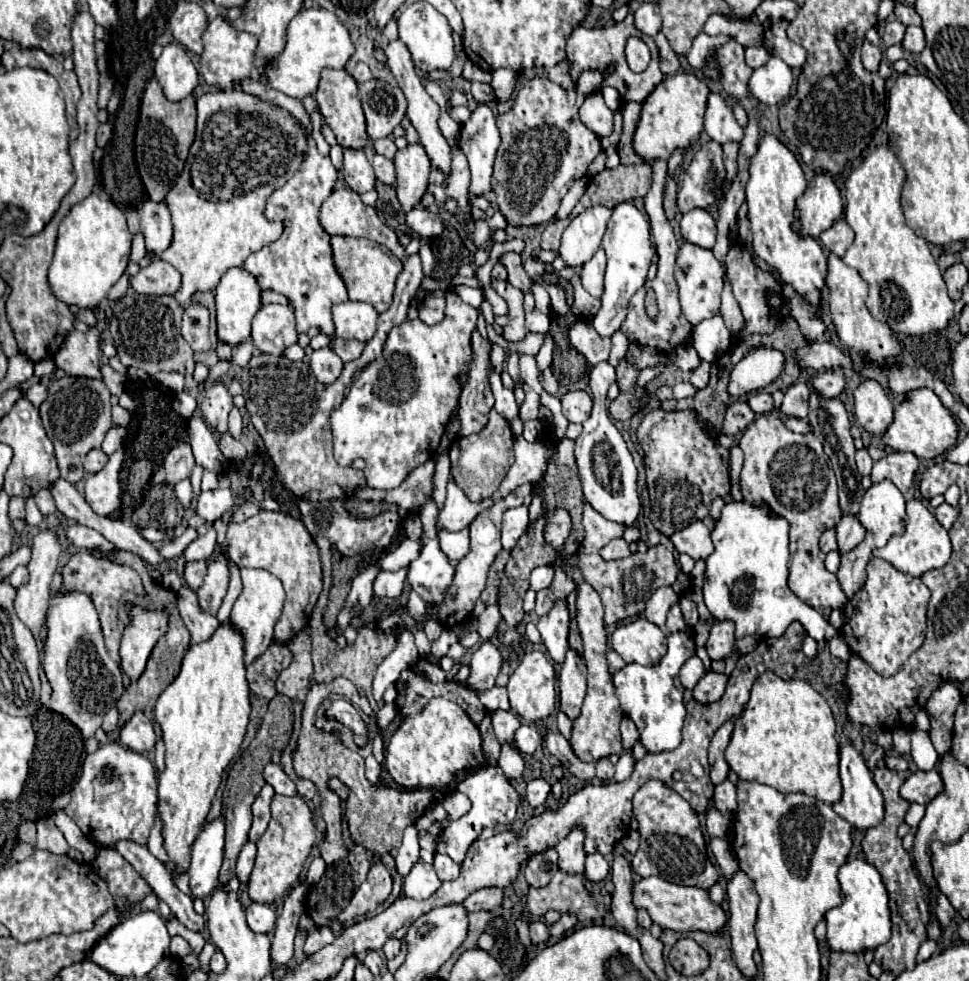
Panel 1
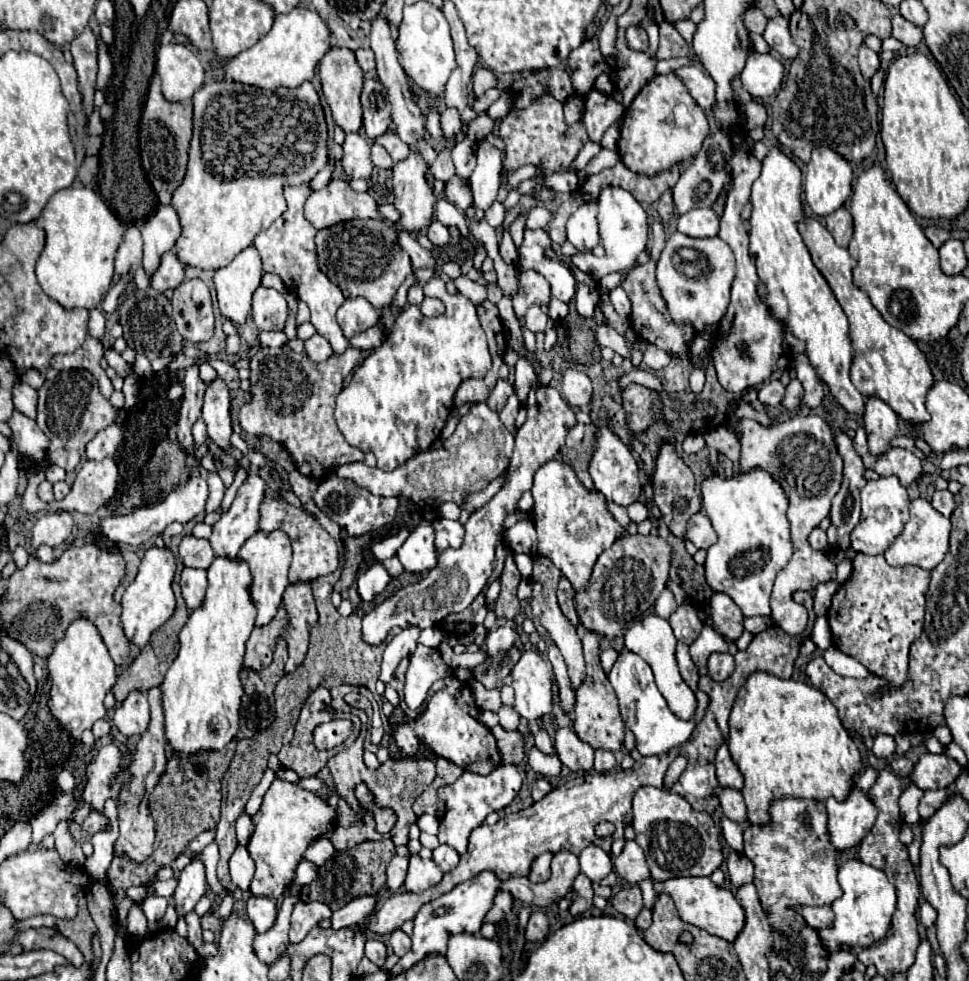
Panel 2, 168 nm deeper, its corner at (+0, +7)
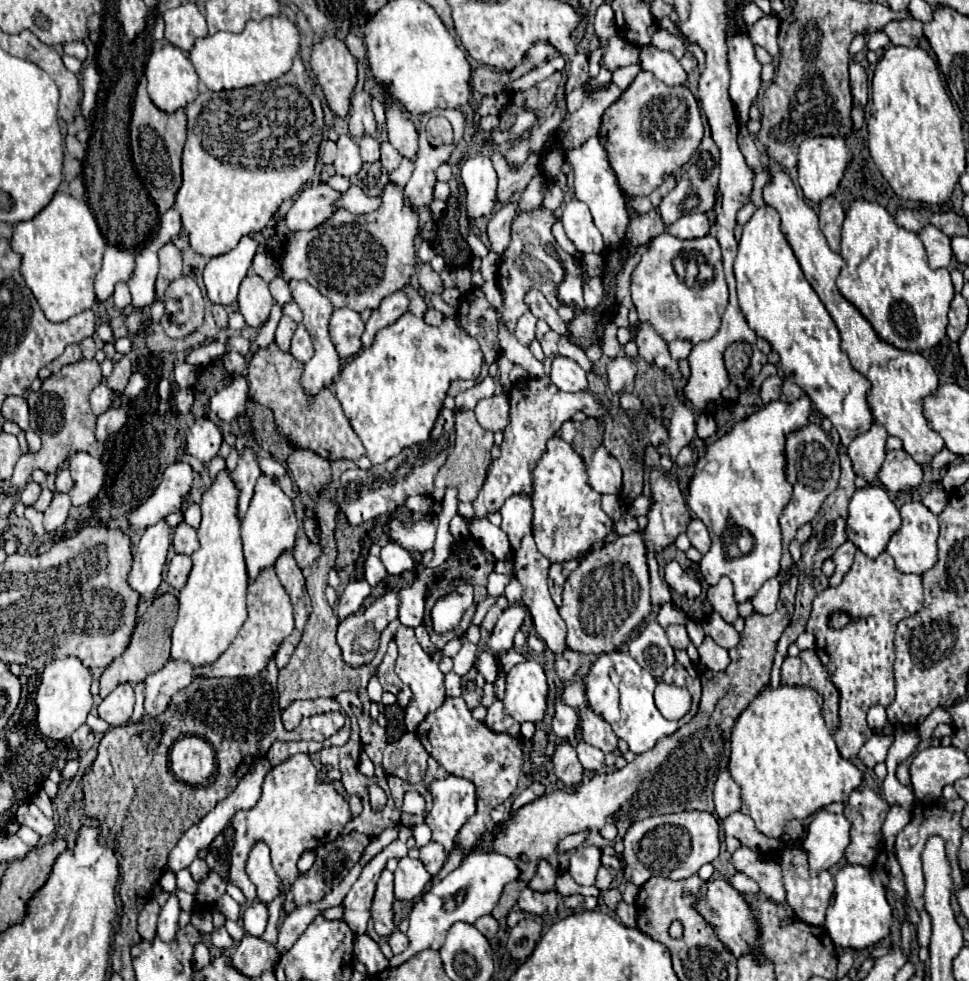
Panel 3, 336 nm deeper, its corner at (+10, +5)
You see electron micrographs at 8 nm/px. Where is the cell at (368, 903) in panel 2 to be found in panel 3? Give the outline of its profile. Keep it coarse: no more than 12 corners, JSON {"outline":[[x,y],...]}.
{"outline":[[394,840],[362,870],[344,898],[342,920],[364,934],[376,882],[390,858],[408,848]]}

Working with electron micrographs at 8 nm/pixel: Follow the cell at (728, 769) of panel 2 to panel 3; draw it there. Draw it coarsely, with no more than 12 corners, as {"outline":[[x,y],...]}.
{"outline":[[730,772],[714,786],[718,820],[740,810],[740,786]]}

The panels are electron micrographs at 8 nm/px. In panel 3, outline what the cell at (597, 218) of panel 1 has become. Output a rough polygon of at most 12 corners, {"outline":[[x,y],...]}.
{"outline":[[570,200],[560,216],[566,236],[584,254],[600,254],[602,236],[588,206]]}

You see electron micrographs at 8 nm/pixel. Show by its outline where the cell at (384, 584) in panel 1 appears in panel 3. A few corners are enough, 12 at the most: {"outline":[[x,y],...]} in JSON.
{"outline":[[366,580],[348,582],[338,600],[338,618],[358,612],[370,594]]}

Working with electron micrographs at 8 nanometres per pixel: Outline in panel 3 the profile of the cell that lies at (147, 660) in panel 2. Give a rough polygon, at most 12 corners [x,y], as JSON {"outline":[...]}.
{"outline":[[160,594],[100,676],[100,698],[142,682],[170,656],[174,606]]}

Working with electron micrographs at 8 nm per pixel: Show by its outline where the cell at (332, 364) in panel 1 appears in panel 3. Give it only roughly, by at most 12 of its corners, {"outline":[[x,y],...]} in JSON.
{"outline":[[298,324],[292,336],[292,356],[308,362],[314,354],[310,334]]}

